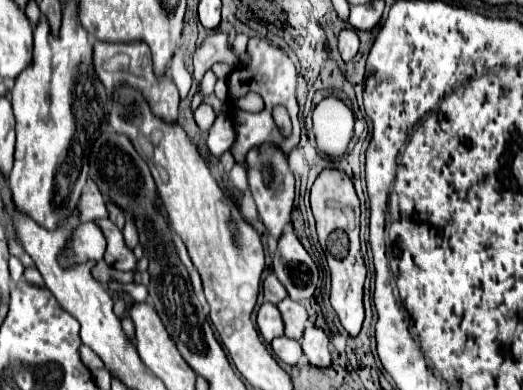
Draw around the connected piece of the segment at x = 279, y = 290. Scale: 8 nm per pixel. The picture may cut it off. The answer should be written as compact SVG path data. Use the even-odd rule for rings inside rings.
M270 274L270 276L266 276L266 280L264 280L264 298L268 300L268 302L272 302L272 304L278 304L280 300L284 300L288 294L286 294L286 288L282 286L282 282L274 276L274 274Z

